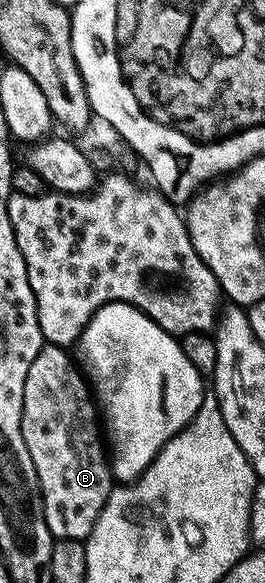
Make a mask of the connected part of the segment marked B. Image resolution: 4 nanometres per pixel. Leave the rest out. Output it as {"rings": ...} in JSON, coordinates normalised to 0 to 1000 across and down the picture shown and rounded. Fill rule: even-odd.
{"rings":[[[166,590],[94,643],[79,746],[140,808],[196,923],[325,930],[426,837],[419,794],[347,662],[234,592]]]}

